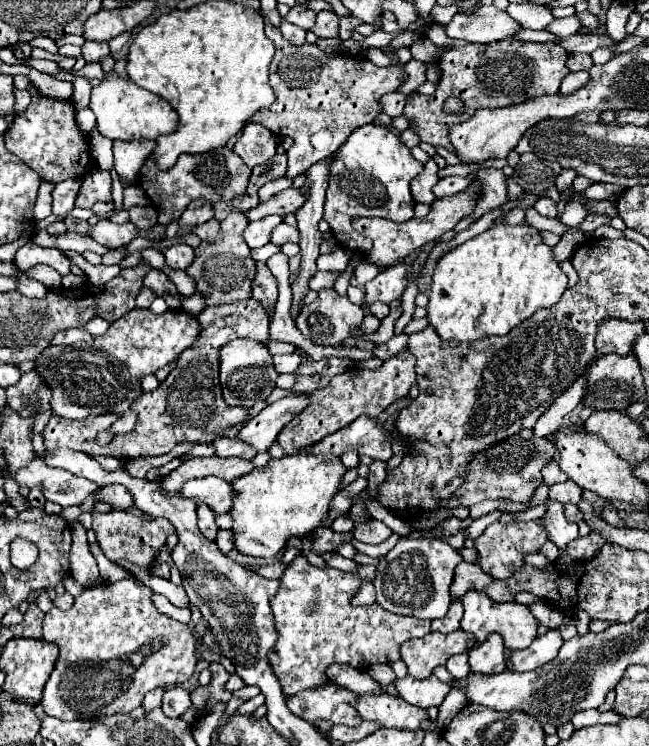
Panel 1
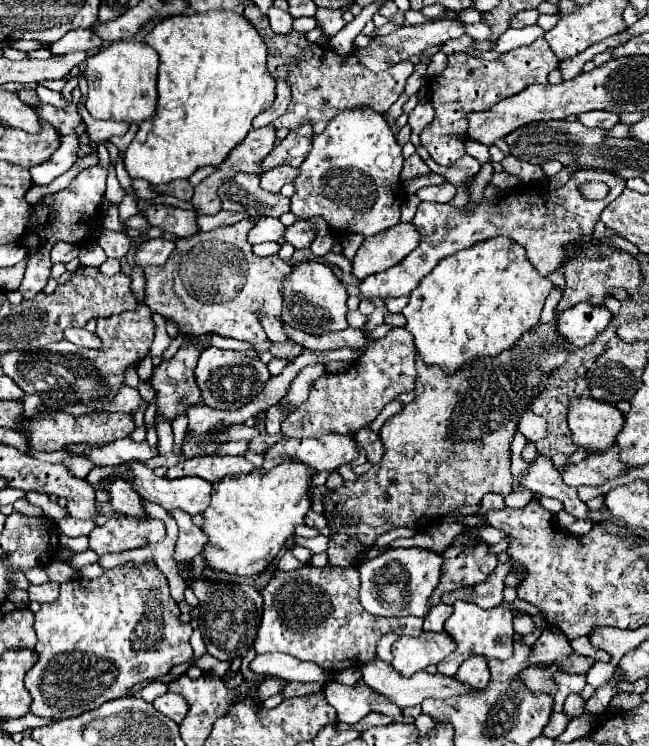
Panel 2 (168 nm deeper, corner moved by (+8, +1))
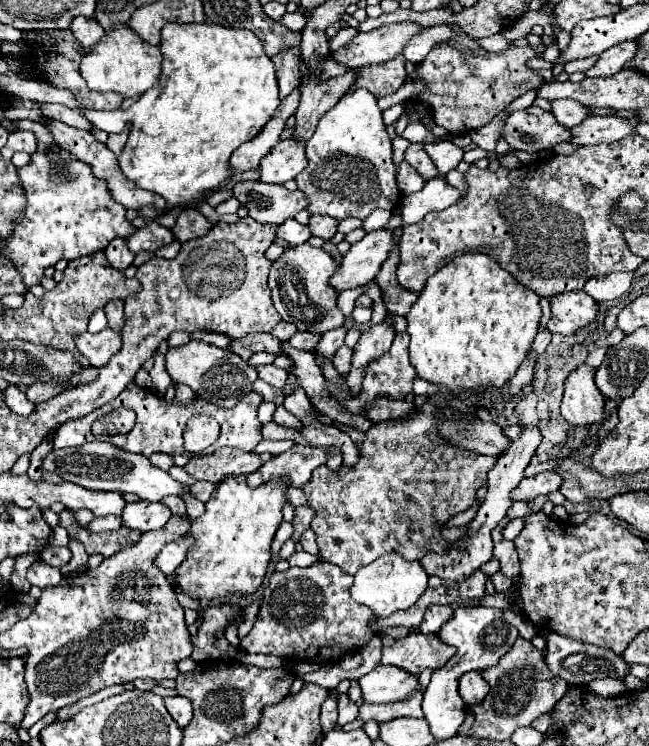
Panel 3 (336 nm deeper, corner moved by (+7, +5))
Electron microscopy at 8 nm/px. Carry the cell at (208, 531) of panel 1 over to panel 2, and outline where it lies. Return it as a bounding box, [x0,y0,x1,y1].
[171,510,207,562]

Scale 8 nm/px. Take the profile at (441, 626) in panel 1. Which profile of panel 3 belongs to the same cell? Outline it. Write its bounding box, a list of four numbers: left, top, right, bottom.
[418,606,454,634]

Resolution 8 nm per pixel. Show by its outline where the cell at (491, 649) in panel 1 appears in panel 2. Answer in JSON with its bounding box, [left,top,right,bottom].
[457,654,489,690]

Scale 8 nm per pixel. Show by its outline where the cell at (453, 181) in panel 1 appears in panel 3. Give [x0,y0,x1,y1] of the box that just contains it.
[402,176,460,226]

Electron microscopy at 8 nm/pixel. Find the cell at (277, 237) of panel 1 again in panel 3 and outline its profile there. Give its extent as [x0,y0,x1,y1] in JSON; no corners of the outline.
[310,214,338,240]

